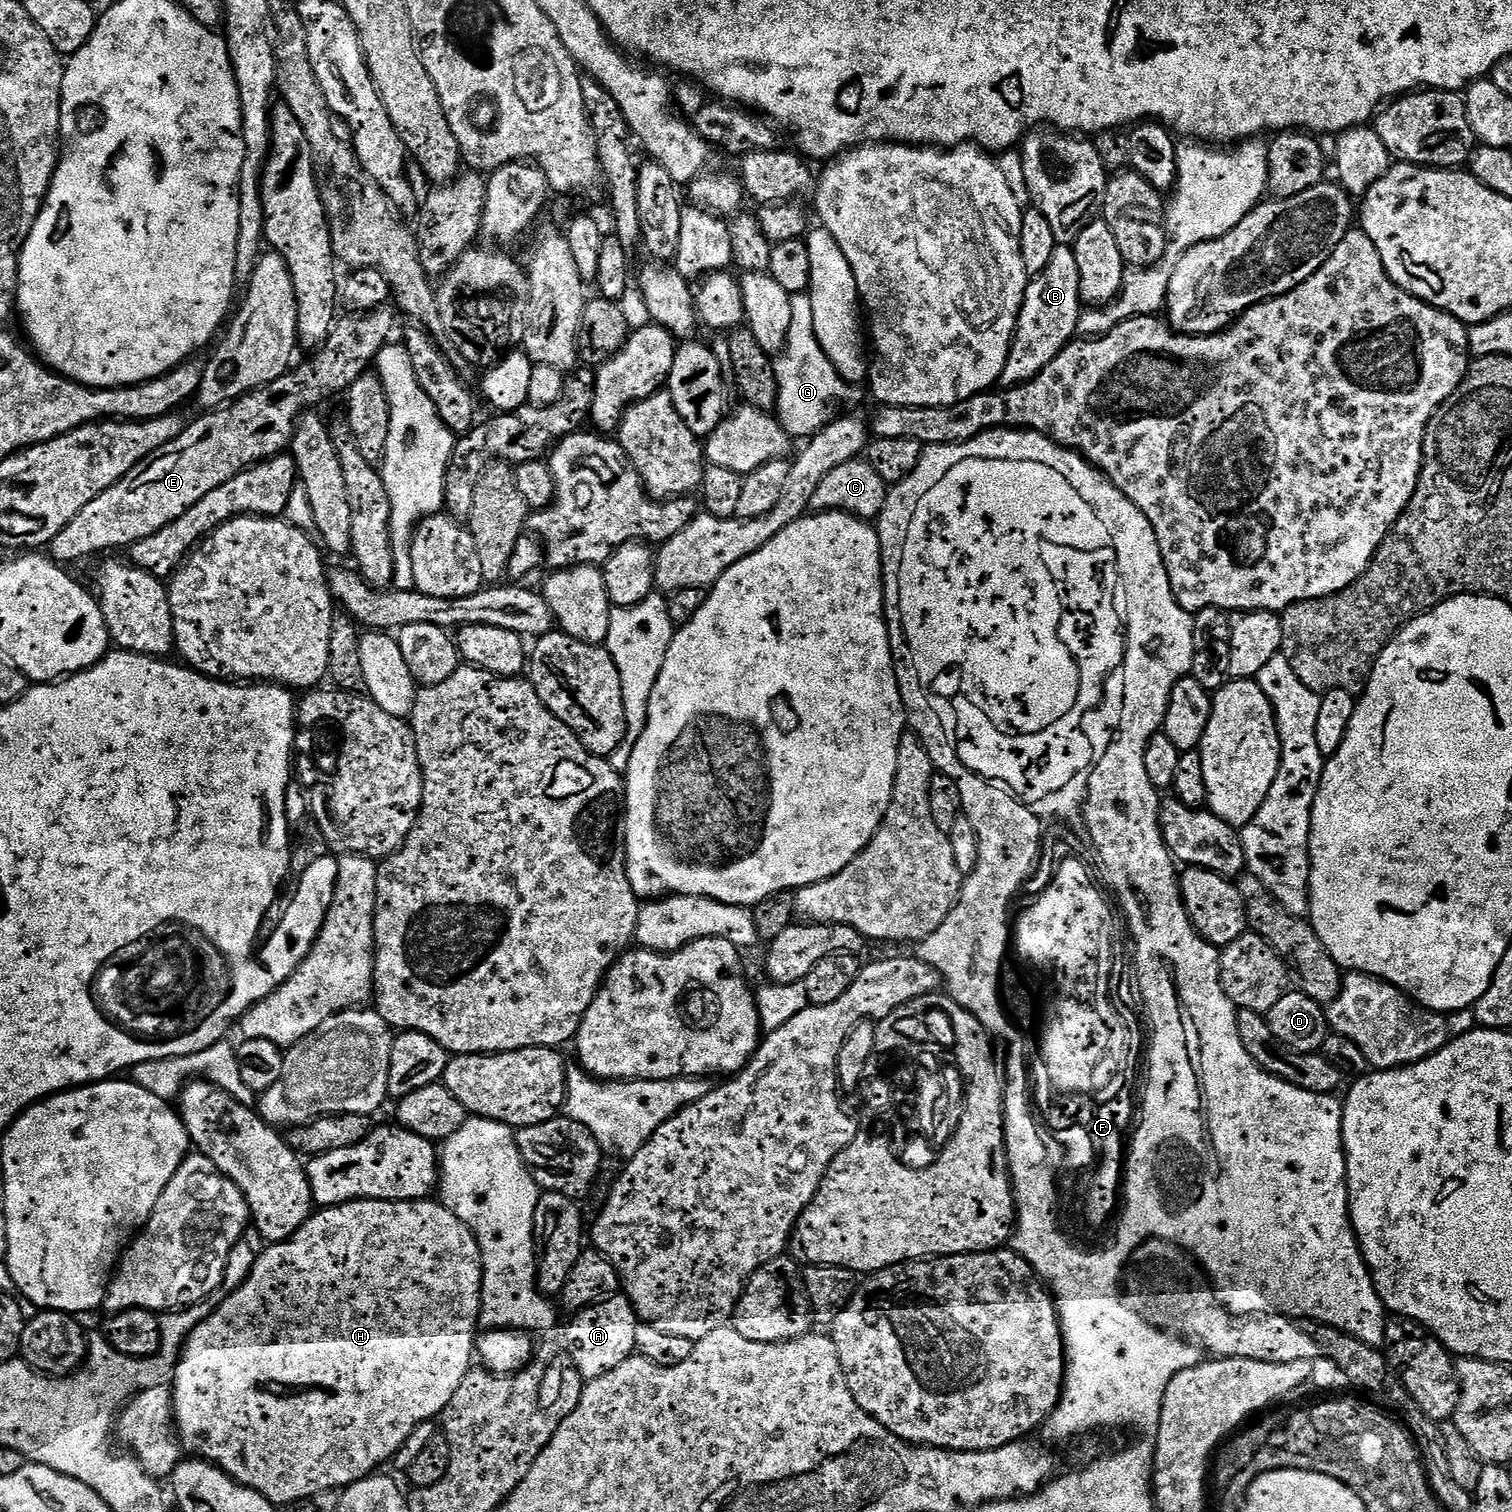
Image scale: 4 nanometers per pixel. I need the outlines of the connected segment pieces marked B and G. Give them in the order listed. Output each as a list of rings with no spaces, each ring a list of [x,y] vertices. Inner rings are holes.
[[[1058,246],[1054,258],[1044,272],[1035,273],[1028,281],[1024,306],[1012,343],[1012,355],[1008,357],[1004,372],[998,381],[1000,388],[1014,388],[1024,384],[1042,371],[1077,335],[1082,315],[1080,299],[1080,271],[1078,258],[1071,247]]]
[[[793,295],[792,302],[793,324],[787,335],[786,351],[779,357],[781,360],[775,361],[780,386],[775,409],[778,411],[780,425],[789,437],[811,438],[833,419],[832,403],[847,394],[849,385],[840,377],[817,338],[811,295]]]

